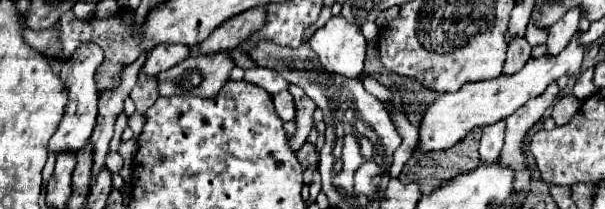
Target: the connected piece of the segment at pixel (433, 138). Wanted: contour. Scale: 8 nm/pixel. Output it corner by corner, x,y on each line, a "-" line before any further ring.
578,30
572,36
572,42
568,42
568,46
556,54
544,54
540,58
530,58
524,68
512,76
504,76
500,74
498,78
490,78
490,80
476,80
476,82
468,82
464,84
458,92
454,94
440,94
438,100
426,110
422,124
420,124
420,142
418,148
422,152
428,150
446,150
452,148
456,142
460,142
472,128
476,126
486,126
486,124
494,124
498,120
508,118
512,112
516,112
524,102
528,102
530,98
536,98
538,94
542,94
548,84
556,82
562,76
576,76
580,74
584,56
586,56
586,46
578,42
582,30

